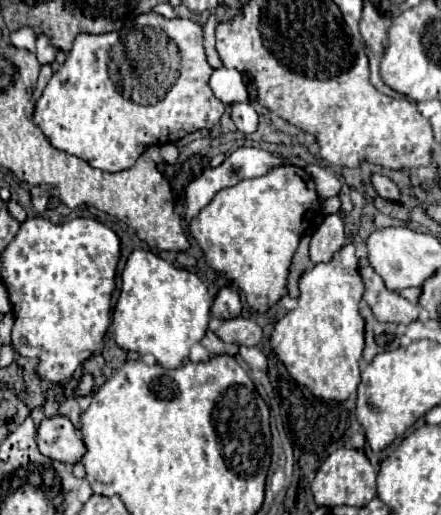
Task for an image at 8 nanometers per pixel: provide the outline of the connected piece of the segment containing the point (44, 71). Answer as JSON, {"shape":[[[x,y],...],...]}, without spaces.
{"shape":[[[45,64],[43,68],[41,68],[41,76],[39,76],[39,80],[37,80],[37,86],[35,86],[35,90],[33,90],[32,100],[35,102],[41,96],[41,92],[43,92],[43,88],[45,88],[45,84],[49,82],[49,78],[51,78],[51,74],[53,74],[53,70],[51,70],[51,66],[49,64]]]}

